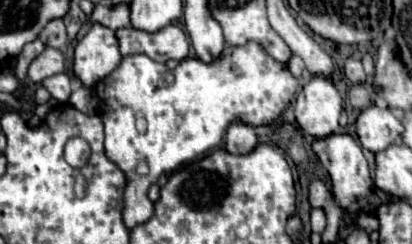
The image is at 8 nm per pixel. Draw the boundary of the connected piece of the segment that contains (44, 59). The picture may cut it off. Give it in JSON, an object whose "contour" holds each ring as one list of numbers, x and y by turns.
{"contour":[[44,48,44,52,30,64,28,78,32,82,42,82,56,72,64,72,64,54,56,48]]}

